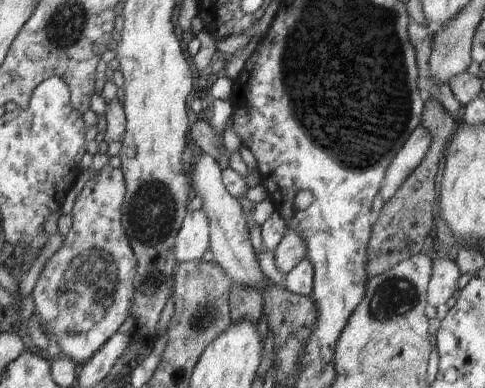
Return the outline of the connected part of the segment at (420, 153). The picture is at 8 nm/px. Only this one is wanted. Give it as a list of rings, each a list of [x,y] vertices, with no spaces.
[[[421,124],[409,135],[401,150],[387,167],[384,184],[379,192],[384,201],[389,200],[408,174],[422,163],[431,141],[431,133]]]

